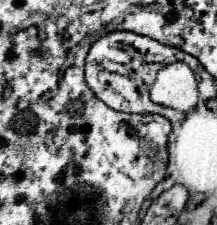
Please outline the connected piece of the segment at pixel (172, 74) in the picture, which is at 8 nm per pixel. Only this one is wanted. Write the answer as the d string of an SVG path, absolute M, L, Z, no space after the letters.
M183 61L165 65L151 87L151 101L173 107L177 111L191 111L197 105L197 81L191 67Z

